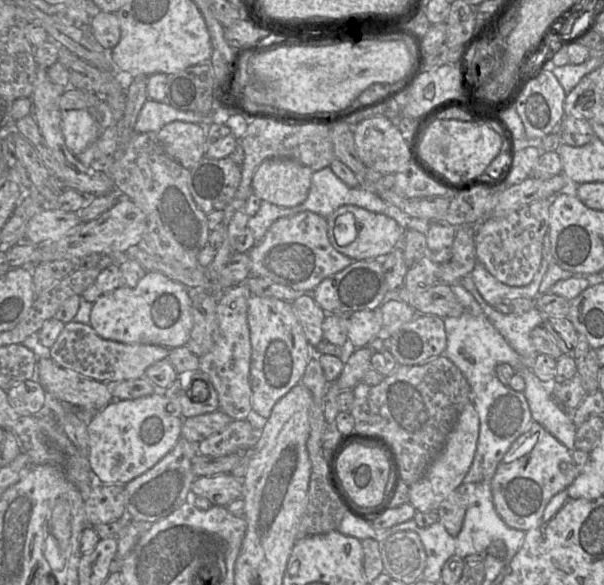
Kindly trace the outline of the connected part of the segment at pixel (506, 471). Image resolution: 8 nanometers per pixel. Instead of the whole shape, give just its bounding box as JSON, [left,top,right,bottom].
[491,420,577,531]

